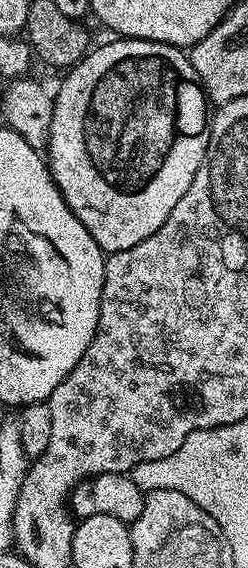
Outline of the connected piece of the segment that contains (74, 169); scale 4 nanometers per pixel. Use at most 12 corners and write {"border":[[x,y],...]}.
{"border":[[189,54],[63,74],[48,166],[104,253],[152,237],[210,140]]}

